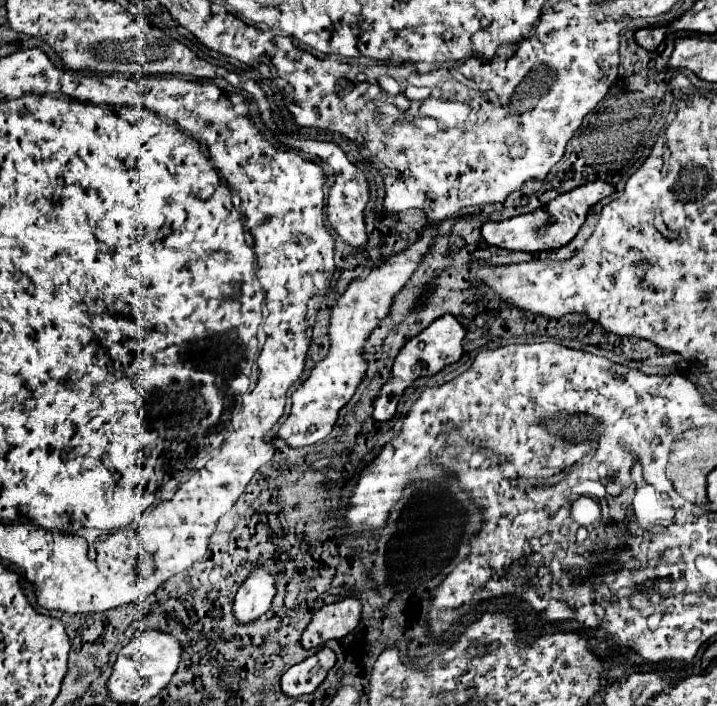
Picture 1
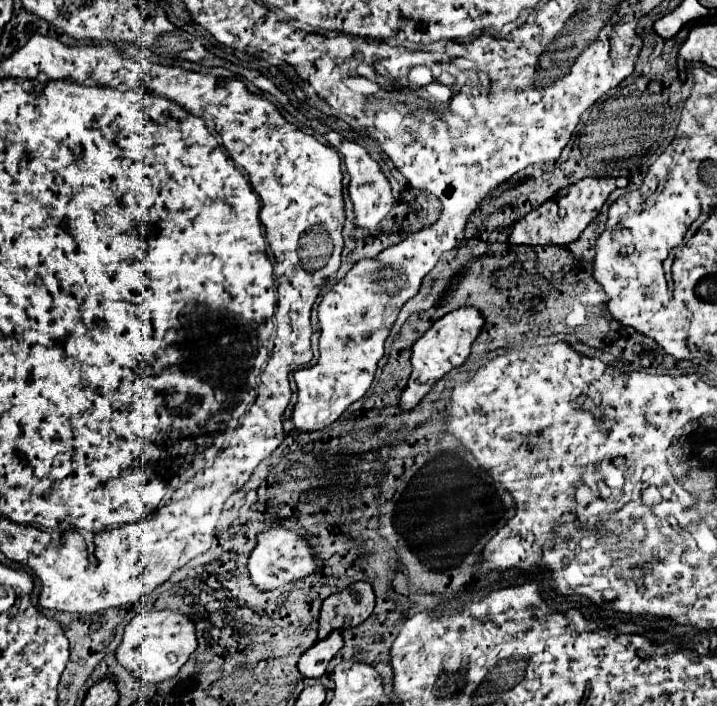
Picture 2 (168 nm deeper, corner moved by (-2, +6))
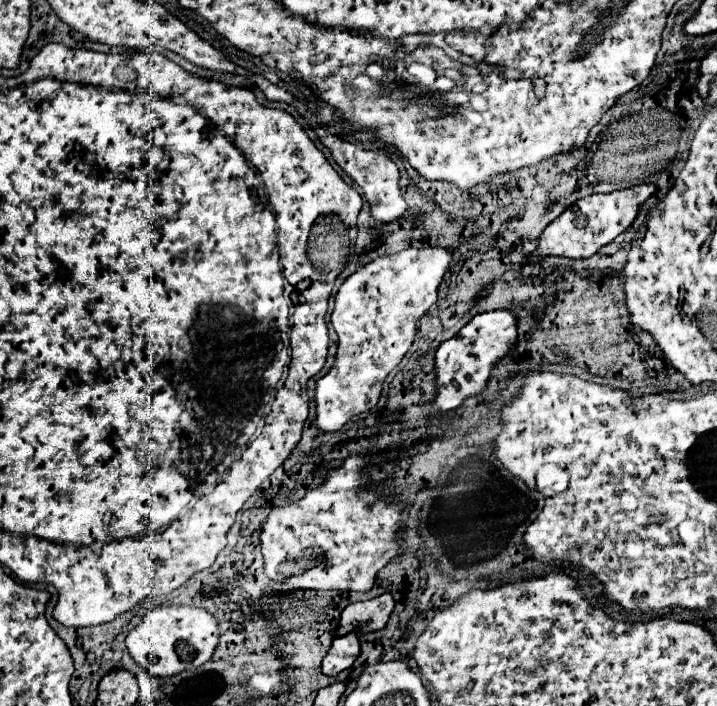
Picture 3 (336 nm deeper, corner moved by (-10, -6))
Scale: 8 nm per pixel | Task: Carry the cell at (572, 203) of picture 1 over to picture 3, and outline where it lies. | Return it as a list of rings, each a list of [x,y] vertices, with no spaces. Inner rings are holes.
[[[639,184],[609,194],[593,194],[577,200],[559,218],[555,218],[541,234],[537,252],[539,256],[565,256],[565,258],[589,258],[603,246],[611,244],[621,232],[625,232],[639,214],[639,208],[657,192],[655,184]]]

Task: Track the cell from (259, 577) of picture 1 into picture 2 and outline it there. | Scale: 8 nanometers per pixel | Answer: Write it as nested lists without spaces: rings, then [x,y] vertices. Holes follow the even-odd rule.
[[[273,526],[271,530],[259,534],[257,546],[249,558],[249,576],[257,590],[275,590],[279,586],[289,584],[291,580],[309,576],[317,570],[319,570],[319,566],[313,564],[307,542],[301,536],[297,536],[295,532],[289,532],[281,526]]]

